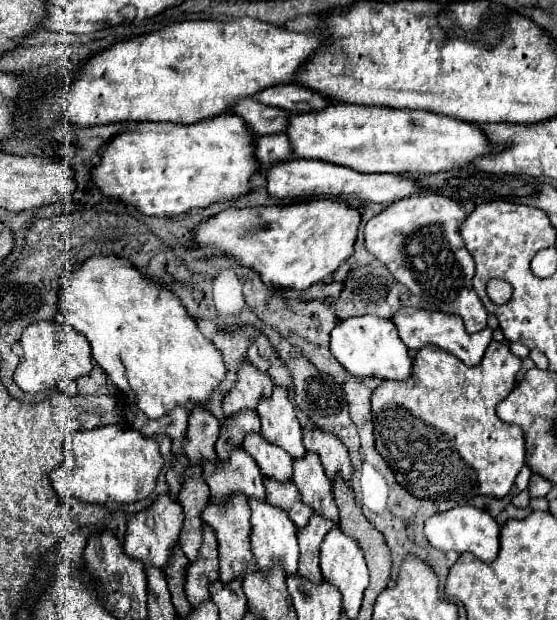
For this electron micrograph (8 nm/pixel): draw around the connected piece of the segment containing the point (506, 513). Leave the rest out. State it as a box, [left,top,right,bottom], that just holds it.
[497,504,533,526]

